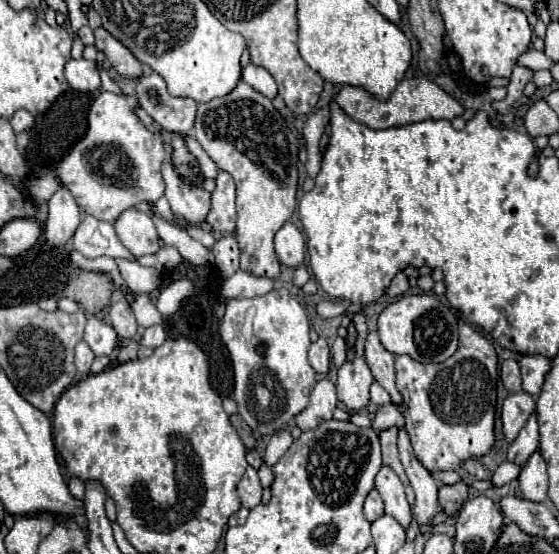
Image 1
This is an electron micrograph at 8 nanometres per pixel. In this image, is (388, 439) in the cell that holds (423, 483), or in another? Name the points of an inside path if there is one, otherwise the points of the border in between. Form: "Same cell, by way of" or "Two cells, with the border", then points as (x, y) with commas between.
Two cells, with the border (398, 428), (398, 456), (401, 460), (401, 463), (403, 464), (405, 473), (409, 478), (411, 487), (415, 492), (416, 499), (413, 507)

